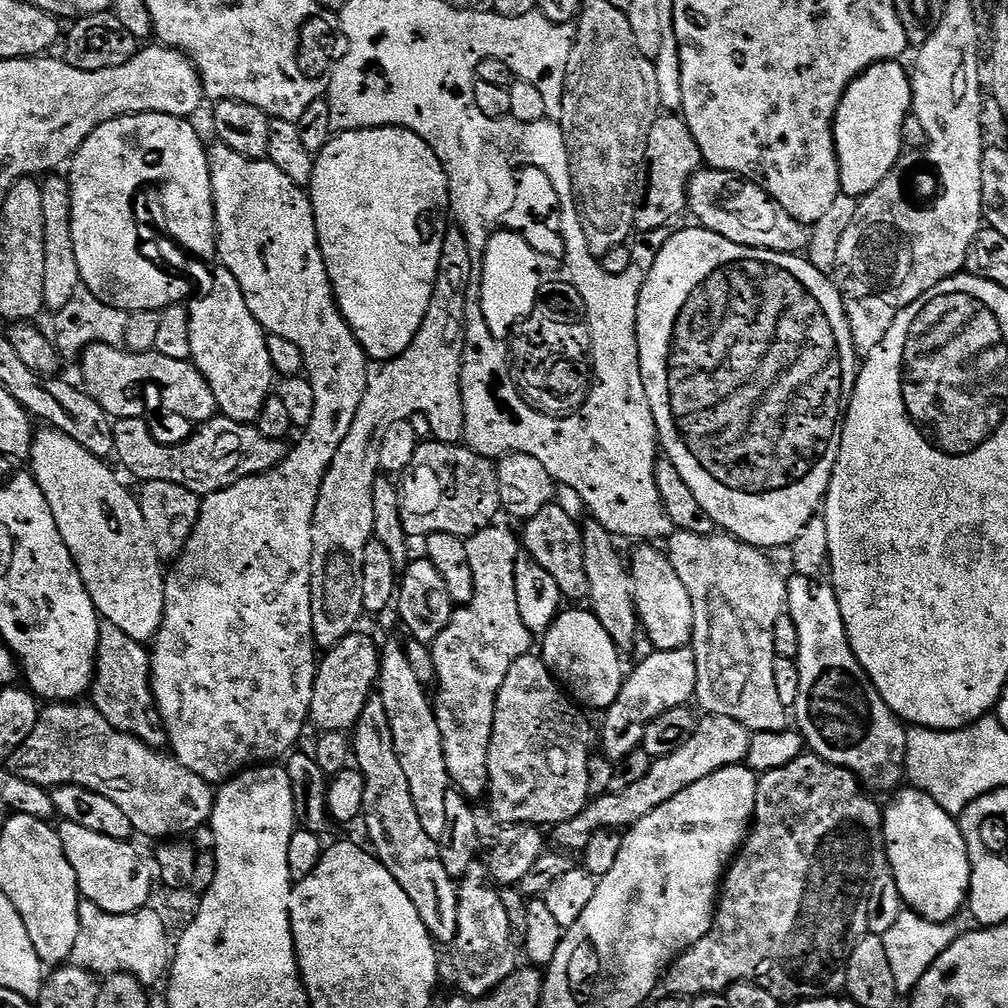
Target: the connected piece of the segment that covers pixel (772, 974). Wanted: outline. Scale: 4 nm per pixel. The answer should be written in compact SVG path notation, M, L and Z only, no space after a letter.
M805 754L794 758L790 766L778 766L778 770L763 773L756 782L756 814L750 825L750 831L738 853L733 859L722 881L718 893L716 918L712 929L693 948L688 949L677 958L676 963L664 973L662 988L670 996L715 996L727 993L731 984L757 984L762 990L770 990L774 998L782 1002L799 1001L801 997L814 1000L823 997L821 988L833 988L839 993L845 987L847 962L851 956L852 947L860 940L860 928L868 928L864 922L864 892L870 892L868 876L872 876L872 868L880 864L880 836L884 833L884 814L881 805L876 805L863 784L856 779L854 773L842 766L834 766L821 756Z

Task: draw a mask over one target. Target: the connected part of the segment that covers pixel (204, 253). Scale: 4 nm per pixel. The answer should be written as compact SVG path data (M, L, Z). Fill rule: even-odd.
M140 112L136 116L120 116L117 120L106 122L95 128L82 142L82 146L70 161L66 179L70 186L72 199L72 221L70 230L74 238L74 258L78 258L78 270L83 287L92 291L102 302L120 308L123 312L154 310L160 312L171 304L184 304L191 301L201 290L212 283L216 254L216 211L212 201L212 175L208 165L208 148L200 141L193 121L178 116Z

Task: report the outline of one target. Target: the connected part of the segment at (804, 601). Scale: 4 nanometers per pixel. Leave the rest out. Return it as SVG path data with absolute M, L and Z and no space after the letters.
M796 574L793 577L793 580L787 581L786 612L791 616L794 626L798 626L800 645L795 662L800 675L800 685L806 690L811 688L816 679L826 676L831 669L853 672L853 676L860 675L861 666L848 641L846 626L842 622L842 610L838 610L838 598L831 583L827 579L820 580L819 575Z

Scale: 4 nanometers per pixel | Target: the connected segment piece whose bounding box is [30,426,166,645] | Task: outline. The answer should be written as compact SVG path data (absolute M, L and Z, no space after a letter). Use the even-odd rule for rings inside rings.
M57 428L41 429L32 437L30 471L50 502L58 534L74 558L101 621L118 626L140 644L155 641L164 617L166 568L160 565L162 557L146 530L139 499L124 489L101 457L90 454Z

